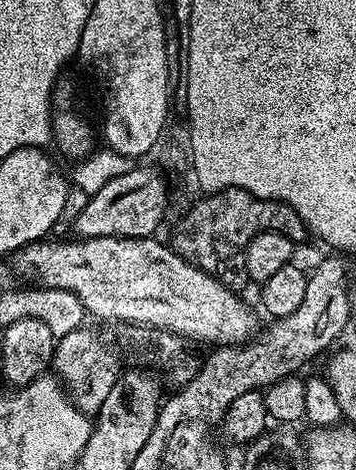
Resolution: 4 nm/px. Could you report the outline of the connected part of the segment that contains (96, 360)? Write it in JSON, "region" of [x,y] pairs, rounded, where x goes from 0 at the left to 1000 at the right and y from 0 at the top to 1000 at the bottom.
{"region":[[[230,696],[177,713],[149,736],[146,791],[177,813],[191,838],[216,857],[216,868],[270,883],[289,849],[312,823],[323,823],[346,791],[346,777],[329,770],[329,751],[295,728],[295,717],[272,700]]]}

